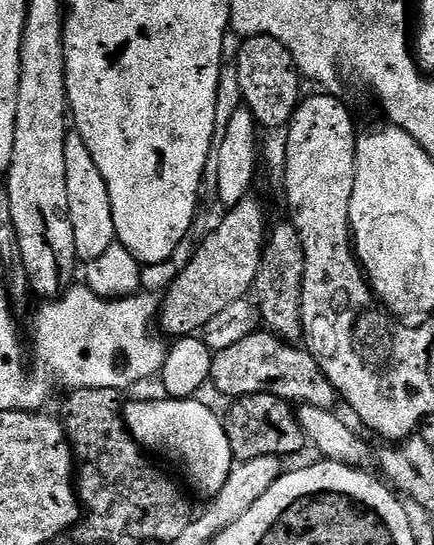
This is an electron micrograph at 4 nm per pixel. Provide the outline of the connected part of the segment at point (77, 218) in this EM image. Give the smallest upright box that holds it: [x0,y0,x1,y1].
[65,131,117,263]

